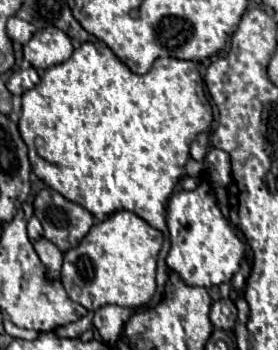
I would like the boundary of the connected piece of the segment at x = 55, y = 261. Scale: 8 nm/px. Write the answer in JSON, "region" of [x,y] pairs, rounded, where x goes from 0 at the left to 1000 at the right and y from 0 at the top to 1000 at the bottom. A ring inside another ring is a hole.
{"region":[[[144,674],[122,691],[129,726],[144,731],[144,743],[158,749],[158,760],[173,766],[173,789],[180,794],[216,794],[216,766],[223,766],[223,720],[201,709],[201,697],[187,697],[173,680]]]}

